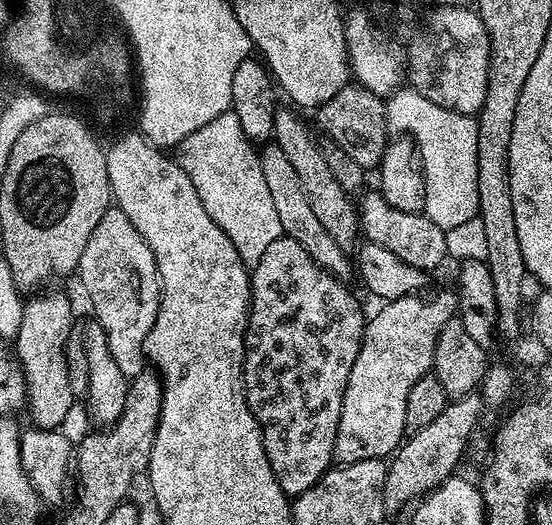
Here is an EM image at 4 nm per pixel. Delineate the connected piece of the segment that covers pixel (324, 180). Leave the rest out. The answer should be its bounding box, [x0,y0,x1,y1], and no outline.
[273,107,361,253]

